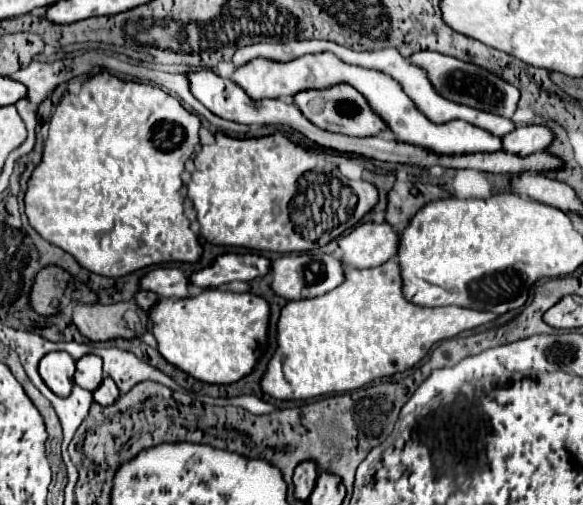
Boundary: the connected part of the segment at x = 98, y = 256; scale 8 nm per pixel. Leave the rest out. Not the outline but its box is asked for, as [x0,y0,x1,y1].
[24,71,202,277]

